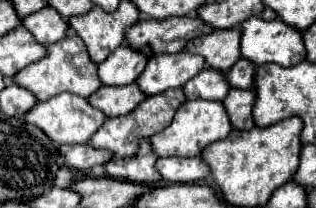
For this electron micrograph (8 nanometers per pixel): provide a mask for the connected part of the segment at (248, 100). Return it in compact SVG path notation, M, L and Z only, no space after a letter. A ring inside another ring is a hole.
M230 89L230 93L224 99L224 107L230 115L230 121L234 125L234 129L252 129L254 121L252 121L252 107L254 107L254 89L246 89L246 91L238 91L238 89Z

